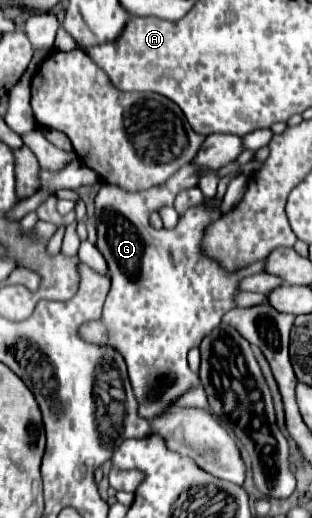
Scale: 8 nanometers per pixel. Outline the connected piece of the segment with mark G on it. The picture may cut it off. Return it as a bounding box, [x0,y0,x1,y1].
[81,163,265,421]

